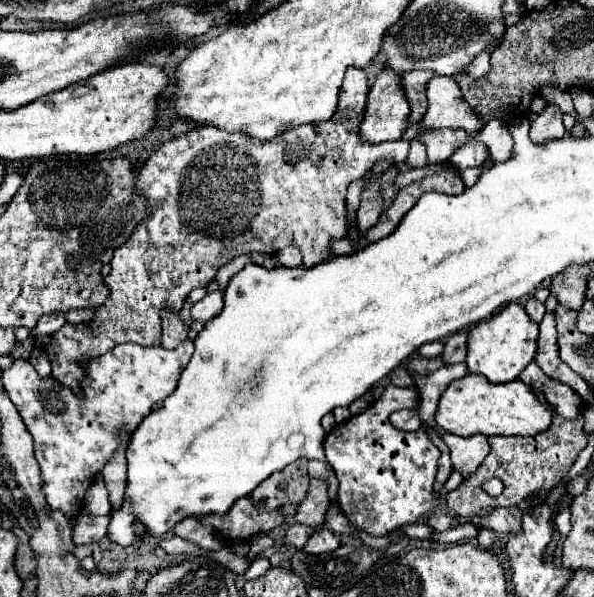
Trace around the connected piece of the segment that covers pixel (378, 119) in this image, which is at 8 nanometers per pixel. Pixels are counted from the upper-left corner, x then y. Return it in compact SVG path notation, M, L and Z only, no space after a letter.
M384 70L378 74L378 78L374 80L370 92L368 92L368 102L366 102L366 112L364 112L364 120L360 124L360 140L368 142L368 144L380 144L386 140L400 140L400 136L404 134L410 114L406 96L402 92L402 82L400 82L400 74L396 74L394 70Z

